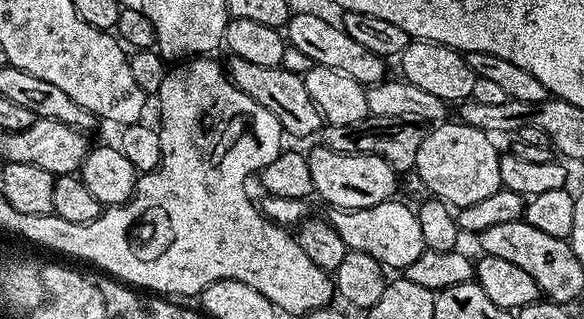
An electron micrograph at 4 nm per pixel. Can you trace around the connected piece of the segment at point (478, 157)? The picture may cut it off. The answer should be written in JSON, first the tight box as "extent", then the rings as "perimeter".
{"extent":[415,122,501,209],"perimeter":[[[440,122],[435,125],[436,128],[427,133],[422,142],[422,147],[418,150],[416,159],[415,175],[420,175],[420,180],[429,188],[431,195],[437,200],[444,201],[445,204],[453,209],[468,208],[474,202],[482,202],[482,198],[490,198],[500,189],[500,157],[501,153],[496,152],[496,144],[491,135],[482,130],[478,130],[469,124],[459,122]]]}

